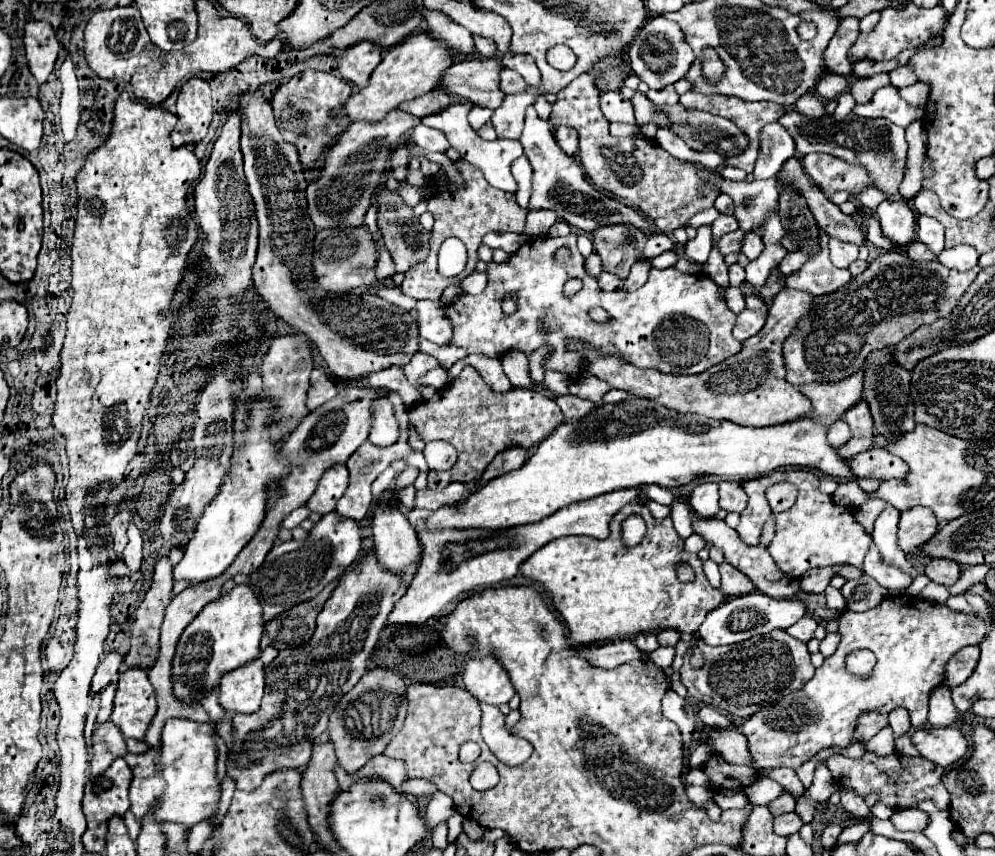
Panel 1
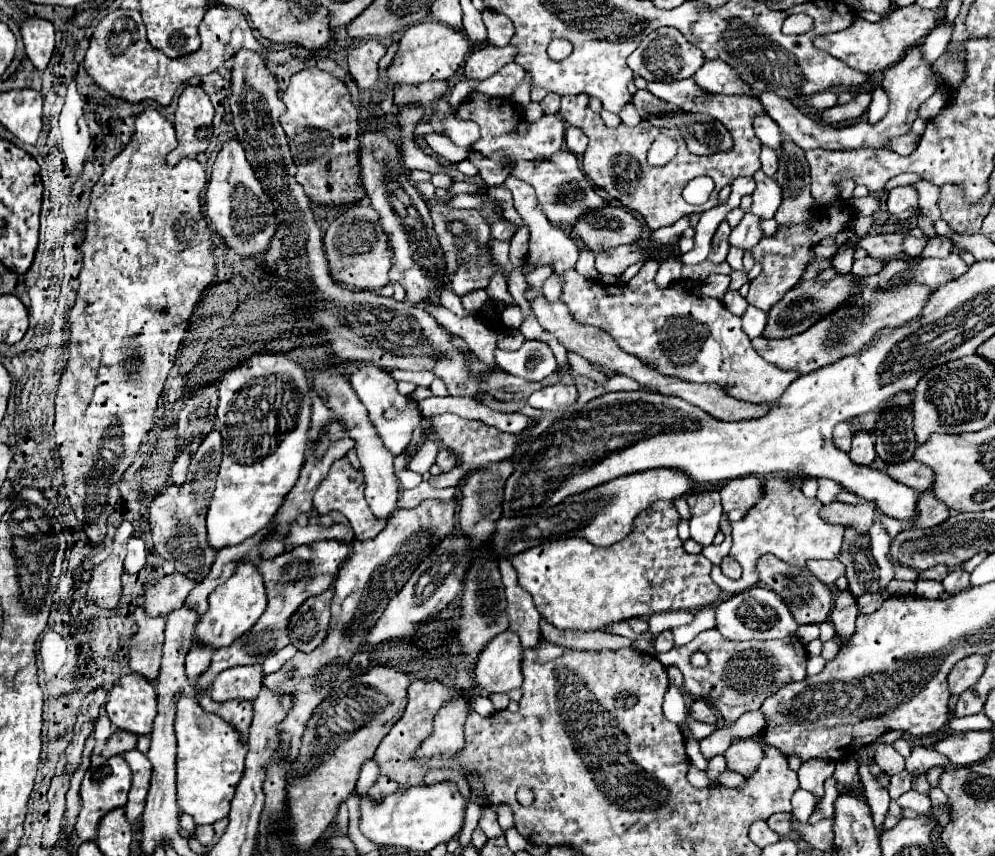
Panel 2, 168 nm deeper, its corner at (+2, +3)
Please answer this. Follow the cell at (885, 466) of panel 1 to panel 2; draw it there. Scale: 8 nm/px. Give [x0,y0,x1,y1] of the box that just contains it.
[878,461,934,493]

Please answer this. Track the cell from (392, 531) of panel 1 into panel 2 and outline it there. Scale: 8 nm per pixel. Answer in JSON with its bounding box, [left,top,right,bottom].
[312,369,400,519]

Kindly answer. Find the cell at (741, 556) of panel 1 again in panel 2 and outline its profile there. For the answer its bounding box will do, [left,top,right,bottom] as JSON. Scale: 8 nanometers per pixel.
[758,555,832,625]

